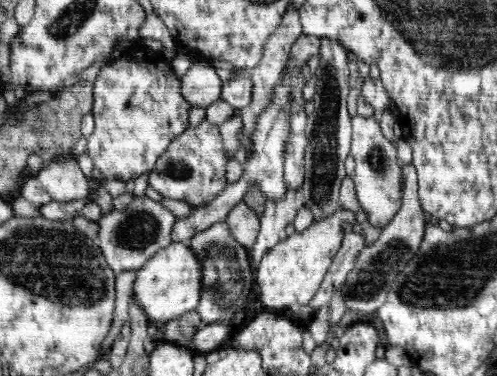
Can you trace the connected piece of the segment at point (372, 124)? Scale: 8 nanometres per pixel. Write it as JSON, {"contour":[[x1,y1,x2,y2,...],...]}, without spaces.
{"contour":[[356,115,351,118,351,149,349,152,355,160,354,185,359,205,367,213,368,221,372,226,383,228,398,212,402,204,403,192,401,189,402,166,398,164,396,144,388,141,382,135,379,119,375,117,363,118]]}

